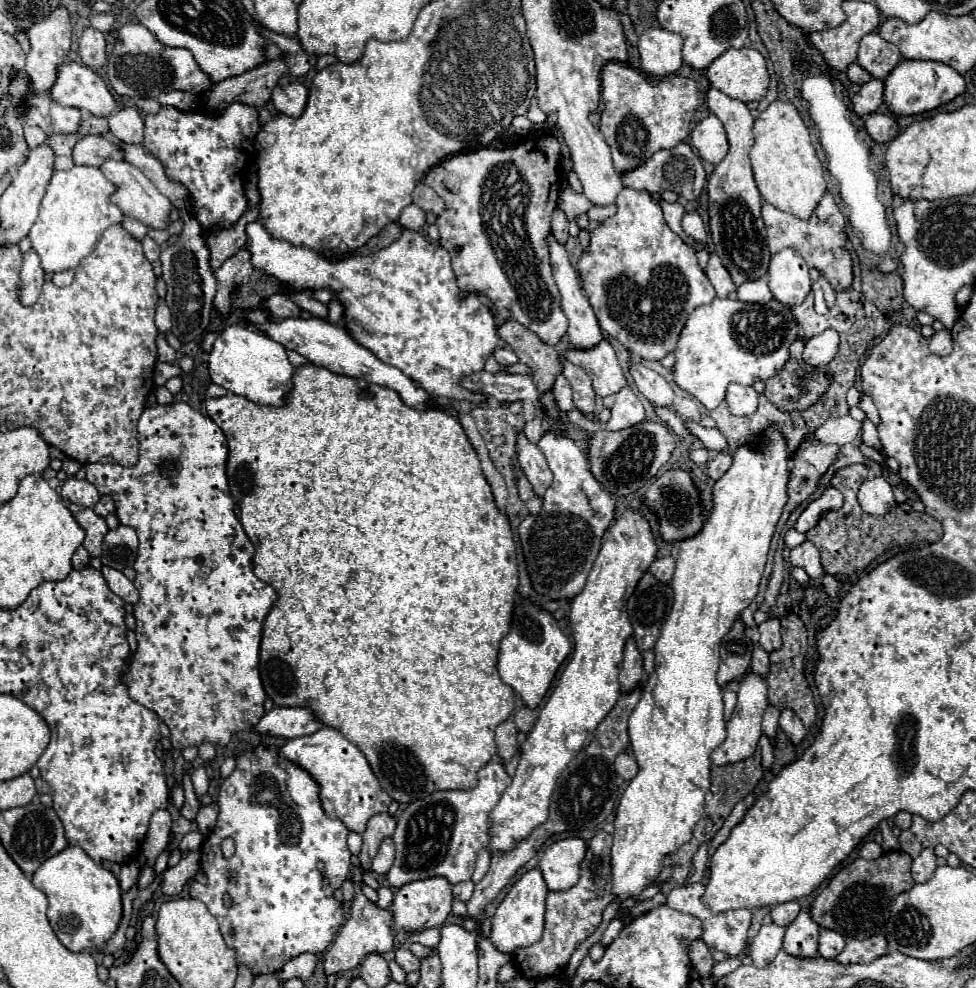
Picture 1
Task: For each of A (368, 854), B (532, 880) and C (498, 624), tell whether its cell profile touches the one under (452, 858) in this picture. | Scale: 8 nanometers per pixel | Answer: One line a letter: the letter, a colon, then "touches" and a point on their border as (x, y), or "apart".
A: touches (395, 826)
B: apart
C: touches (452, 789)

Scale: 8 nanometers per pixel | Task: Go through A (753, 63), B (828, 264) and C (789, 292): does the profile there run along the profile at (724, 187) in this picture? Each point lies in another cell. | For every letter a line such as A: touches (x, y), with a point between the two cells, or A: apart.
A: touches (727, 94)
B: touches (765, 229)
C: touches (768, 265)

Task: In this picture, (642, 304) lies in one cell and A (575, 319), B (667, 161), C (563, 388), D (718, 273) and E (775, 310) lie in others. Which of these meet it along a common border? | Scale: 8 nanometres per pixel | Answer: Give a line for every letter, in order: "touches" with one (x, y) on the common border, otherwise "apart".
A: touches (587, 298)
B: touches (637, 190)
C: apart
D: touches (714, 289)
E: touches (687, 319)

